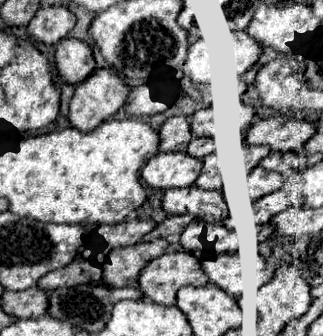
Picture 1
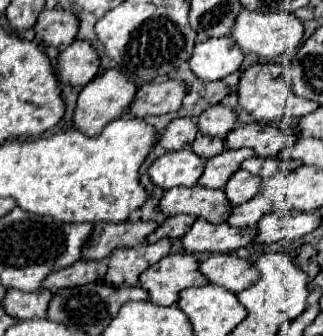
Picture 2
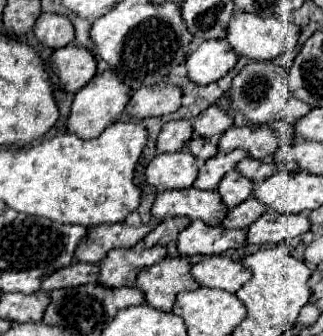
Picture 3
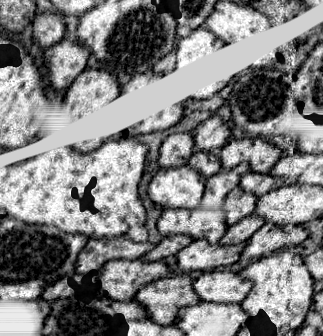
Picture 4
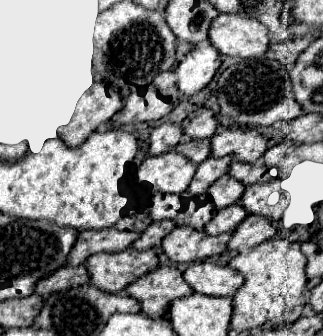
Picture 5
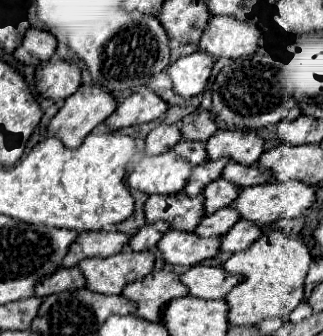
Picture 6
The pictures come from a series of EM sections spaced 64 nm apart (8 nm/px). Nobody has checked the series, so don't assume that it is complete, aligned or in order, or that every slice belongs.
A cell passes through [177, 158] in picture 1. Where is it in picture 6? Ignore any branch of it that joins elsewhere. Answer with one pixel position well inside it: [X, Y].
[166, 174]

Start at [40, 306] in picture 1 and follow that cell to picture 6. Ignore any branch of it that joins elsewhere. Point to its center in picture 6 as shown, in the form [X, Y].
[19, 316]

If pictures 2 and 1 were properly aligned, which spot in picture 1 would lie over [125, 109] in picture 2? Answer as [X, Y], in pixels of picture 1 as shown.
[115, 111]

